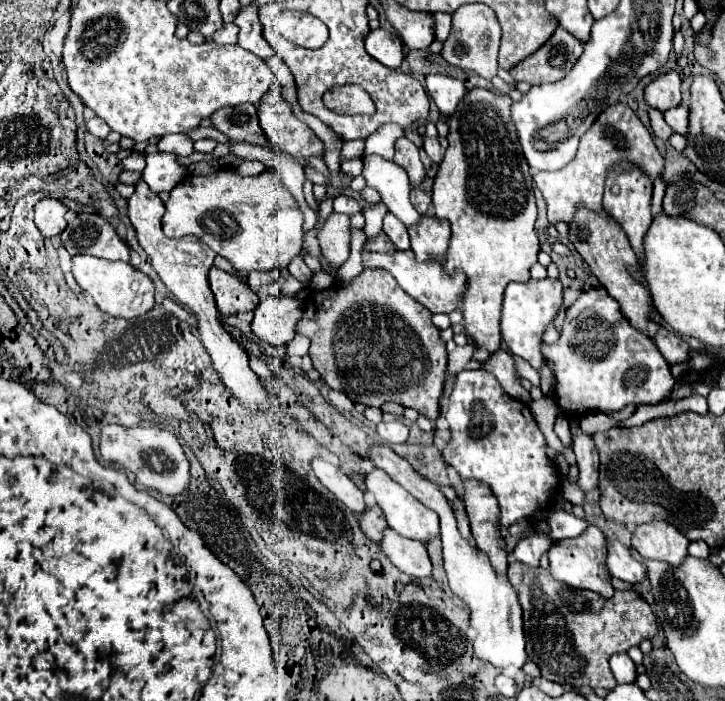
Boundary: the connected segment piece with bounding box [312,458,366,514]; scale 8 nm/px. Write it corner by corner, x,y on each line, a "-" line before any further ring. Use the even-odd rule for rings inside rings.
314,458
312,460
312,470
316,474
316,478
340,500
344,502
350,510
354,510
356,514
364,512
366,502
362,496
362,490
356,488
356,484
332,462
326,462
322,458

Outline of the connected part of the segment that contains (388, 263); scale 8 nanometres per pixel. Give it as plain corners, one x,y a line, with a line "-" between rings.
362,248
362,266
364,268
380,268
380,270
390,272
396,278
396,282
400,284
400,288
406,294
410,294
416,302
426,306
432,314
438,314
438,312
448,314
448,312
456,310
458,300
464,292
464,276
460,272
456,276
450,276
444,270
444,266
440,266
440,264
416,262
412,250
406,250
406,252
396,250
394,254
380,254
380,252
370,254
370,252
366,252
366,248

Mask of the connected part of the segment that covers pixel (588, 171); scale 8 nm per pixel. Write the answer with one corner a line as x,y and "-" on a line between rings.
622,102
608,106
592,124
592,128
580,138
580,146
576,158
566,164
558,172
538,172
534,182
542,192
548,204
548,220
550,224
566,222
570,224
578,212
578,206
586,206
588,210
602,212
602,194
604,194
604,180
610,166
620,164
622,160
636,164
642,172
650,178
656,178
664,172
664,158
660,156
658,148
654,146
652,134
640,122
640,118

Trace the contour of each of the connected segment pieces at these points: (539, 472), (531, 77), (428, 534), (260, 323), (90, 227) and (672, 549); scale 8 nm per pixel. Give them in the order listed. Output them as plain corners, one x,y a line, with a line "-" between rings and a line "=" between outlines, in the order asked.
462,370
456,376
450,394
446,420
450,424
452,436
446,448
442,450
442,458
450,468
454,468
460,474
462,480
478,480
490,486
492,494
500,504
500,532
506,532
512,524
520,520
532,518
538,510
550,510
550,512
554,510
554,500
560,488
560,476
556,464
546,454
548,450
546,438
538,428
534,416
530,414
528,404
508,396
492,374
484,370
=
558,26
550,40
540,50
536,50
536,54
516,64
510,74
516,82
524,80
530,86
552,84
558,82
558,76
564,76
564,68
572,68
576,64
582,50
584,44
=
374,468
372,472
368,472
366,474
366,488
374,494
378,506
384,512
384,518
386,518
388,526
394,532
398,532
400,536
414,538
414,540
420,540
420,542
428,542
428,540
432,540
432,538
436,538
440,534
438,516
430,508
426,508
420,500
416,500
410,492
406,492
400,484
396,484
384,470
=
268,296
254,310
252,332
274,346
284,346
294,338
294,326
302,316
302,302
288,296
=
78,214
60,234
62,246
72,254
90,254
106,260
130,262
130,248
118,238
112,224
100,214
=
654,520
636,526
632,546
644,560
662,560
670,566
680,566
688,556
688,540
672,524

